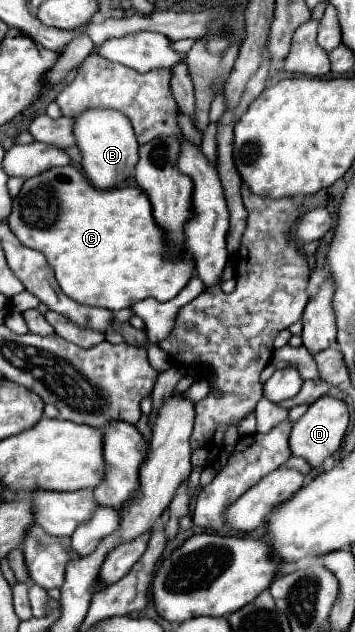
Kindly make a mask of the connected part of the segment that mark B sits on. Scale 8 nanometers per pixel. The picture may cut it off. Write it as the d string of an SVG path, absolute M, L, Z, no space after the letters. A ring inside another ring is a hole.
M87 110L75 118L75 138L83 154L81 166L87 180L103 190L125 182L139 162L139 144L131 122L117 110Z

